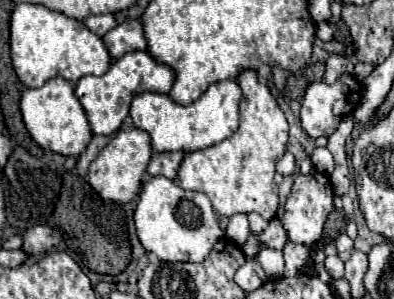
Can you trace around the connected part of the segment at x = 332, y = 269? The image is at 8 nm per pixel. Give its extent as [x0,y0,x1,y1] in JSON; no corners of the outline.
[325,255,343,279]

